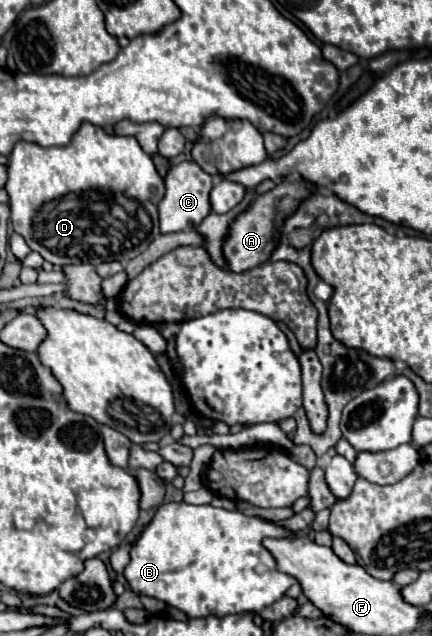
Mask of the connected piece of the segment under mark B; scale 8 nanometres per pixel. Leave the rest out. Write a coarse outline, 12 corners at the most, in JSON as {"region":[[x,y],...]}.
{"region":[[165,503],[123,575],[189,617],[259,613],[297,583],[291,531]]}

